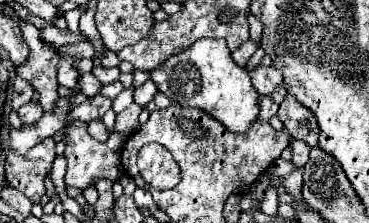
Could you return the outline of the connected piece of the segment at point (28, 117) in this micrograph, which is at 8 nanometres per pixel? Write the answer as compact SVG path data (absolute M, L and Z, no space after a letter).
M28 103L28 105L18 109L18 117L22 119L24 125L30 125L30 123L36 123L42 117L42 109L40 109L38 103Z

